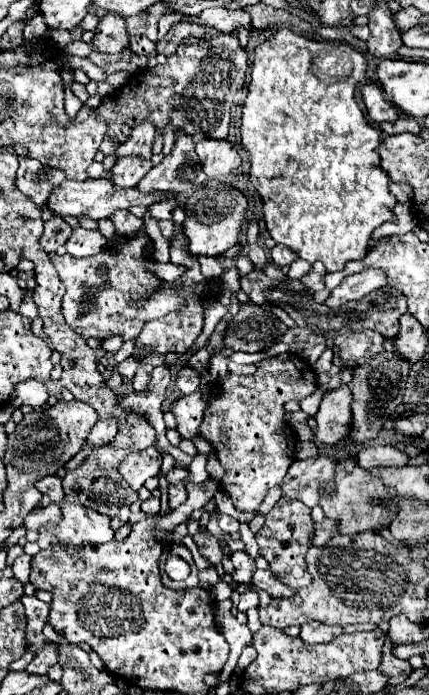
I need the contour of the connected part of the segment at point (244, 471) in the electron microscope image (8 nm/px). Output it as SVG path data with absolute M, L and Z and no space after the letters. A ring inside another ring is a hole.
M280 353L276 357L258 363L254 375L226 375L218 383L218 393L208 401L200 435L212 445L218 461L226 469L222 479L222 491L230 495L238 511L256 511L266 497L268 489L276 487L290 463L294 461L296 437L290 425L284 421L284 403L304 397L316 391L316 371L310 363L294 353ZM226 431L230 447L218 441L218 435Z

